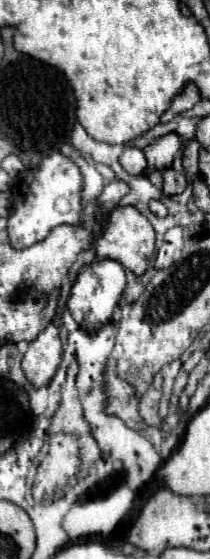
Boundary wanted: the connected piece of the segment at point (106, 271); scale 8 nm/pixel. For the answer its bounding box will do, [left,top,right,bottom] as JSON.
[68,260,126,330]

